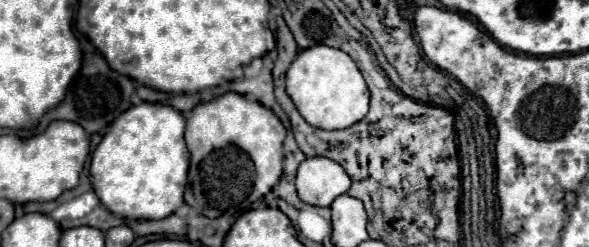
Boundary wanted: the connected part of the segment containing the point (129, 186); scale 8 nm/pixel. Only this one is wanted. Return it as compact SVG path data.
M140 102L108 126L106 136L92 154L90 180L110 212L132 220L162 220L184 204L188 160L184 116L172 106Z

